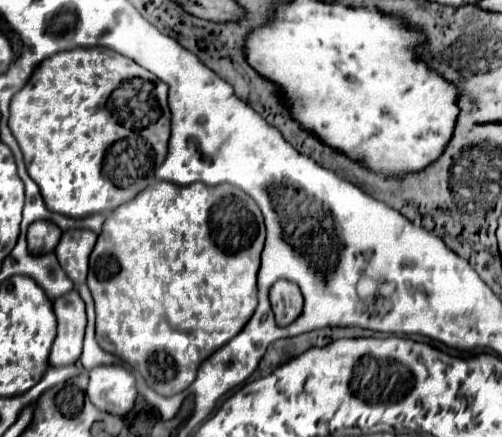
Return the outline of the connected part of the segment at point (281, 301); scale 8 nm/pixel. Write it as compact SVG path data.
M277 281L269 293L275 321L279 327L291 325L303 313L303 295L301 289L291 281Z

